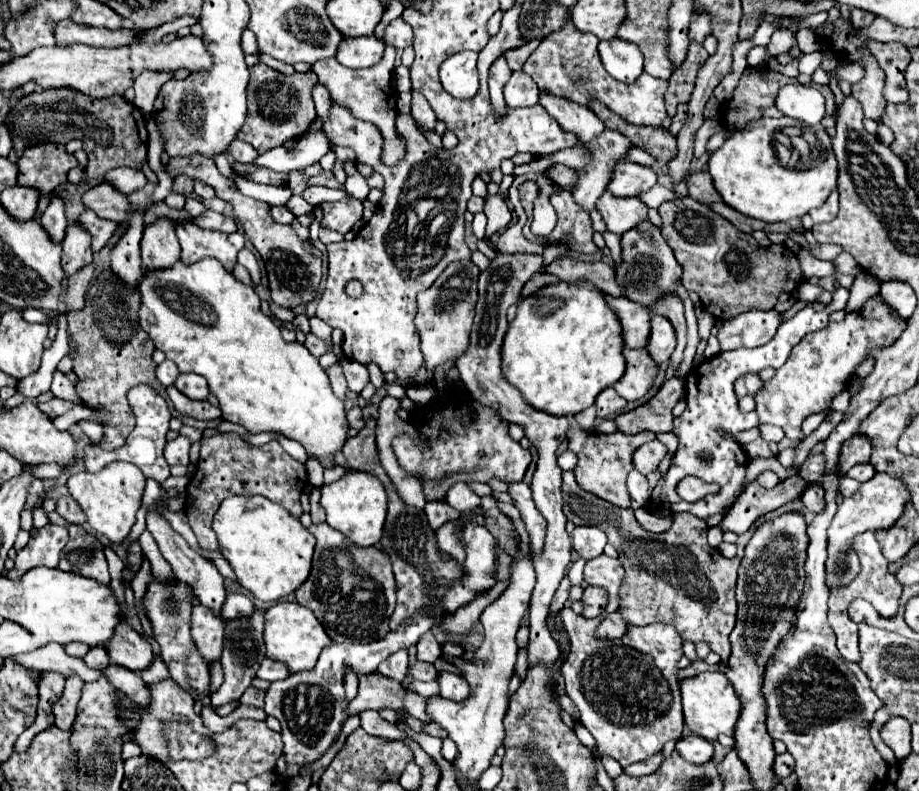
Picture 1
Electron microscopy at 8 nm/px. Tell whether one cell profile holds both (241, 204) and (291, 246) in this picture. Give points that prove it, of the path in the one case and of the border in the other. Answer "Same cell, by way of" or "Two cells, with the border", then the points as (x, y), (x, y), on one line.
Same cell, by way of (263, 233)

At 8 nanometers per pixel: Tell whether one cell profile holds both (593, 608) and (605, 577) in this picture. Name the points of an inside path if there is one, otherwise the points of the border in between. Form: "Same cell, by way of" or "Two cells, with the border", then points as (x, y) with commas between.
Two cells, with the border (589, 585), (600, 586), (601, 588), (607, 590), (607, 592), (609, 593), (609, 603), (608, 606), (605, 608), (604, 613)

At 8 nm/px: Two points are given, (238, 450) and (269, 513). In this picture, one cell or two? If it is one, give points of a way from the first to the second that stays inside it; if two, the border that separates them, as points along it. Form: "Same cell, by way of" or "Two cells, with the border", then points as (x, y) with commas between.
Two cells, with the border (213, 523), (221, 502), (225, 498), (230, 498), (234, 495), (265, 496), (266, 499), (272, 500), (275, 504), (280, 504), (293, 518), (299, 519)

